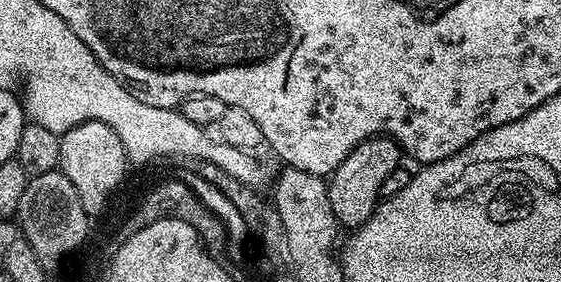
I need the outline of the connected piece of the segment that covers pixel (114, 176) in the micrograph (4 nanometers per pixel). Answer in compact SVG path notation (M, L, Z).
M87 121L75 125L70 131L60 136L61 160L59 170L65 174L67 181L75 185L75 193L79 193L79 201L83 209L96 216L96 211L105 207L105 202L113 195L113 190L125 179L125 163L127 156L123 149L123 141L107 125L99 121Z

